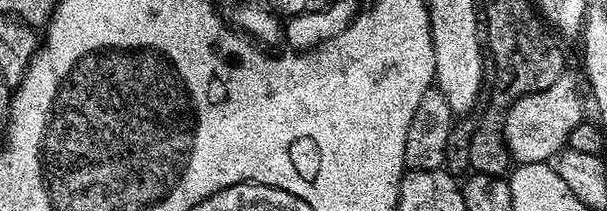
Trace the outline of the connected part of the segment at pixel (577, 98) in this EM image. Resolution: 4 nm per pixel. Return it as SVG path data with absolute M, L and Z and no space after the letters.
M564 74L553 82L553 86L545 86L545 90L517 98L503 117L503 142L512 161L516 165L554 161L568 147L569 134L584 123L583 96L585 100L584 89L583 92L579 89L578 82L570 74Z

